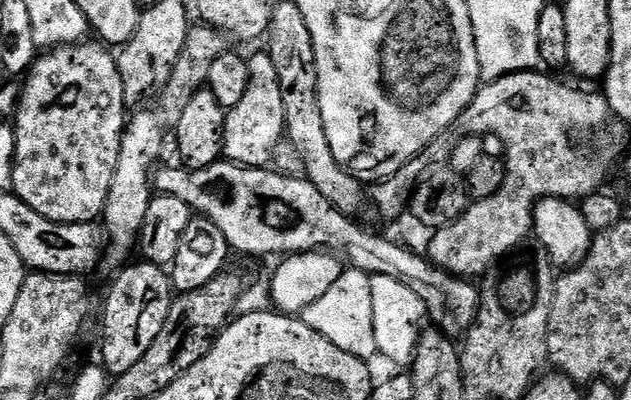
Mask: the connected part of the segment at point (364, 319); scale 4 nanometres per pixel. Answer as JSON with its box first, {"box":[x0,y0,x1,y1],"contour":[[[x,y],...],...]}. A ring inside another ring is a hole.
{"box":[300,267,378,362],"contour":[[[347,267],[321,298],[301,312],[300,318],[316,334],[324,334],[332,346],[340,346],[340,350],[348,350],[356,358],[370,362],[378,356],[376,326],[372,326],[372,286],[365,272]]]}

